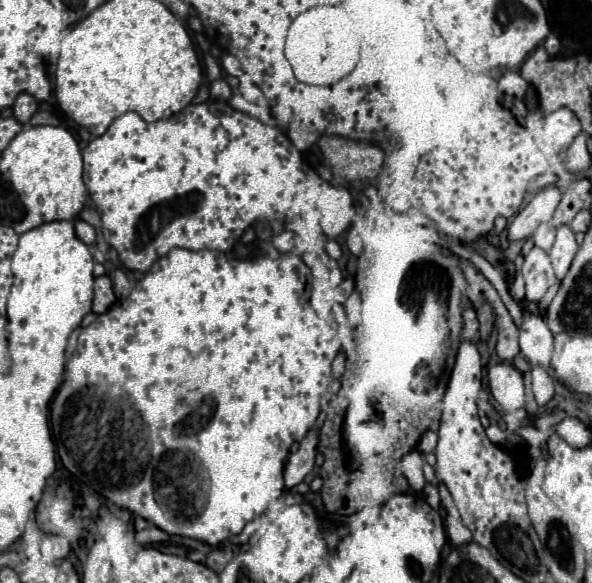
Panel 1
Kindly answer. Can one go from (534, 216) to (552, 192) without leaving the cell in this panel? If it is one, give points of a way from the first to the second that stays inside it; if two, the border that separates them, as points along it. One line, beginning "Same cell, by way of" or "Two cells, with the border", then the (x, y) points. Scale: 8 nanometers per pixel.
Same cell, by way of (546, 205)

